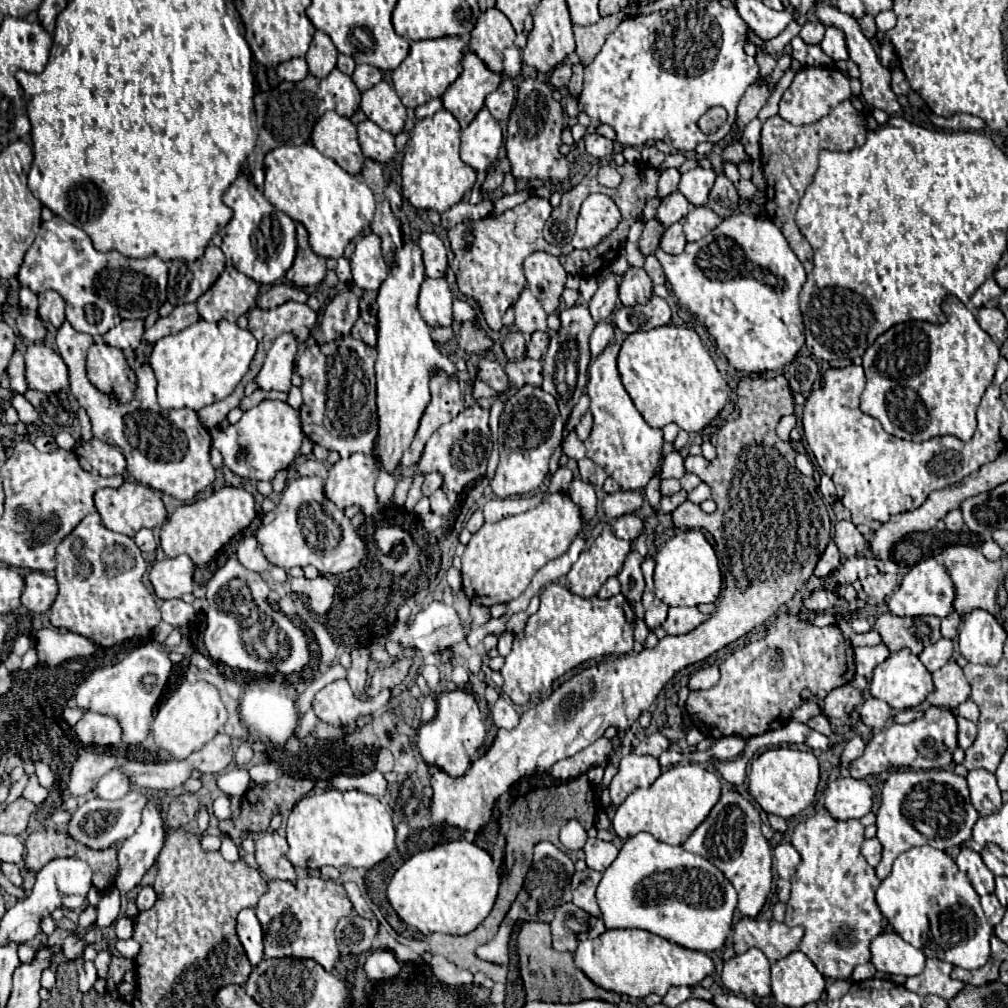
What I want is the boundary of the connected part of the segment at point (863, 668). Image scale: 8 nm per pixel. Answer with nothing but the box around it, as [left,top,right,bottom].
[854,644,890,680]

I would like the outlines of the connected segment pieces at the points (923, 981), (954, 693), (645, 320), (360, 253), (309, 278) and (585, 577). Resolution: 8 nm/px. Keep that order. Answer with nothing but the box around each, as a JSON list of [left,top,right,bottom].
[[904,958,964,1000],[926,660,970,710],[614,296,670,334],[350,232,388,290],[286,224,326,286],[566,522,630,598]]

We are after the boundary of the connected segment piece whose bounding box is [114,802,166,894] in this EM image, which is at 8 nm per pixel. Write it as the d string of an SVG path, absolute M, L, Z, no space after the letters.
M154 802L146 804L142 810L142 824L132 838L124 840L118 848L118 874L114 886L126 894L140 884L150 866L158 860L164 846L164 820Z

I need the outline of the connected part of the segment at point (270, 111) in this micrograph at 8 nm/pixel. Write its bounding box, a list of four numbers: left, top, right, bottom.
[246,68,360,190]

